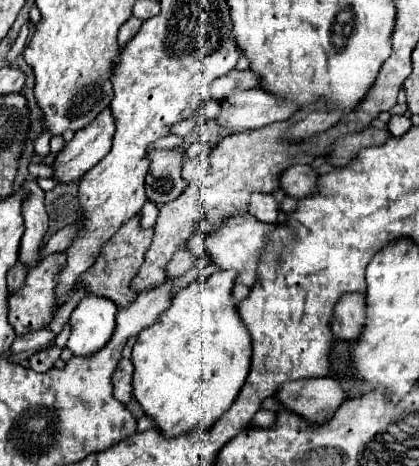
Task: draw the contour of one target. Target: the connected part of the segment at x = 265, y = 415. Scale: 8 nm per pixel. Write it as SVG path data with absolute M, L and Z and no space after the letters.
M258 410L252 422L252 426L258 426L258 428L272 428L274 424L276 424L276 412L272 410Z

